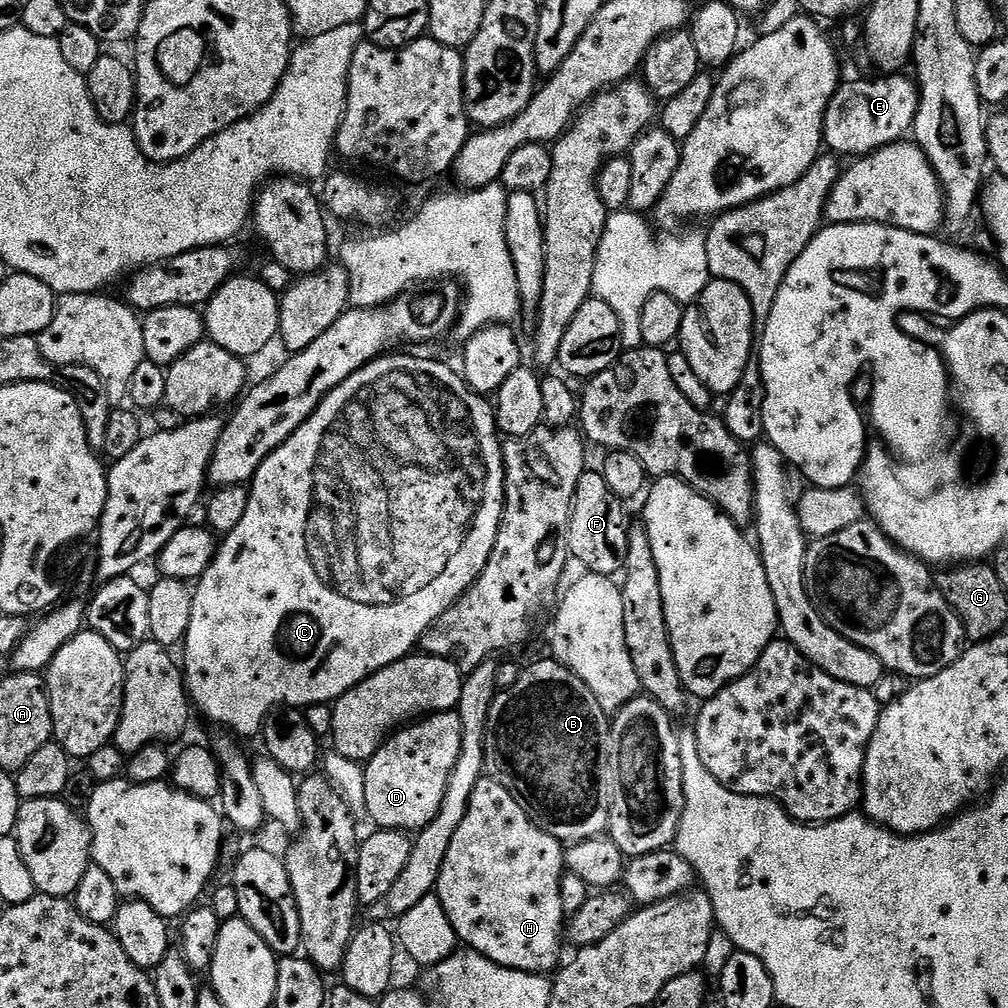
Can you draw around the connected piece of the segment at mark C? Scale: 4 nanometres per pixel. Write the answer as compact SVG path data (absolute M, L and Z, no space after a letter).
M385 354L377 359L370 361L366 367L358 369L353 376L346 378L331 394L326 397L316 408L306 423L298 429L281 448L276 448L262 462L262 466L256 471L255 476L250 481L250 491L248 493L248 509L242 516L241 522L234 527L232 532L223 537L219 545L216 559L200 577L192 593L192 613L190 614L190 630L184 636L182 651L184 651L184 660L182 659L182 671L186 677L186 687L193 705L200 707L200 712L204 716L209 716L216 724L221 724L221 729L229 733L240 736L252 736L263 729L266 721L280 709L288 710L307 710L313 704L331 705L342 694L346 694L354 686L358 686L366 678L370 678L378 670L390 666L394 662L404 659L419 645L420 640L433 622L439 618L448 608L451 608L473 584L476 579L484 572L484 567L488 565L490 554L496 545L496 539L500 533L500 525L504 519L504 453L502 451L502 440L498 435L496 426L496 414L491 403L488 404L483 395L475 392L469 386L463 375L456 372L448 364L443 364L440 360L423 360L420 356L392 356Z

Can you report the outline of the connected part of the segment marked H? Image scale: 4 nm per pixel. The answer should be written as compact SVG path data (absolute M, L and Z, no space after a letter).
M481 778L474 786L472 797L466 810L466 818L462 818L462 826L458 826L458 831L454 834L454 839L450 842L450 850L446 850L446 862L442 862L442 874L436 883L435 895L442 902L442 910L446 910L446 918L450 918L450 926L454 926L454 934L461 945L467 946L471 951L482 954L490 958L503 968L518 970L519 972L533 972L539 976L552 974L561 967L560 960L560 939L563 941L566 936L566 913L562 910L562 886L560 880L566 871L566 848L559 840L546 834L538 825L528 817L527 810L515 800L498 782L490 778Z

